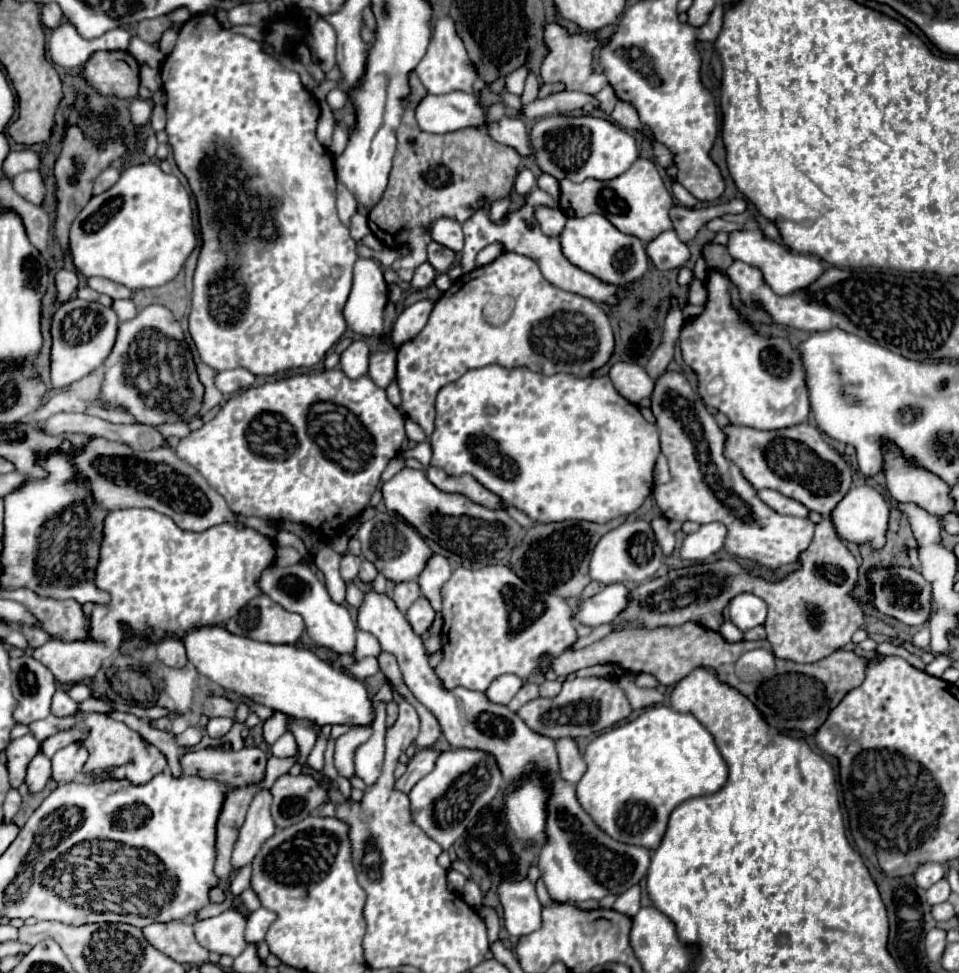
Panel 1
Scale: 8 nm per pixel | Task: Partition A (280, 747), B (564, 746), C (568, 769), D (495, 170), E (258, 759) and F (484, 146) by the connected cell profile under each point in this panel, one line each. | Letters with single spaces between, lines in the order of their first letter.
A
B C
D F
E

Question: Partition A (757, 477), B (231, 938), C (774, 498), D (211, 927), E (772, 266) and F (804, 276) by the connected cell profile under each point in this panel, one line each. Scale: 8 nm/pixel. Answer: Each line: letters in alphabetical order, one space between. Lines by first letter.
A
B D
C
E F

